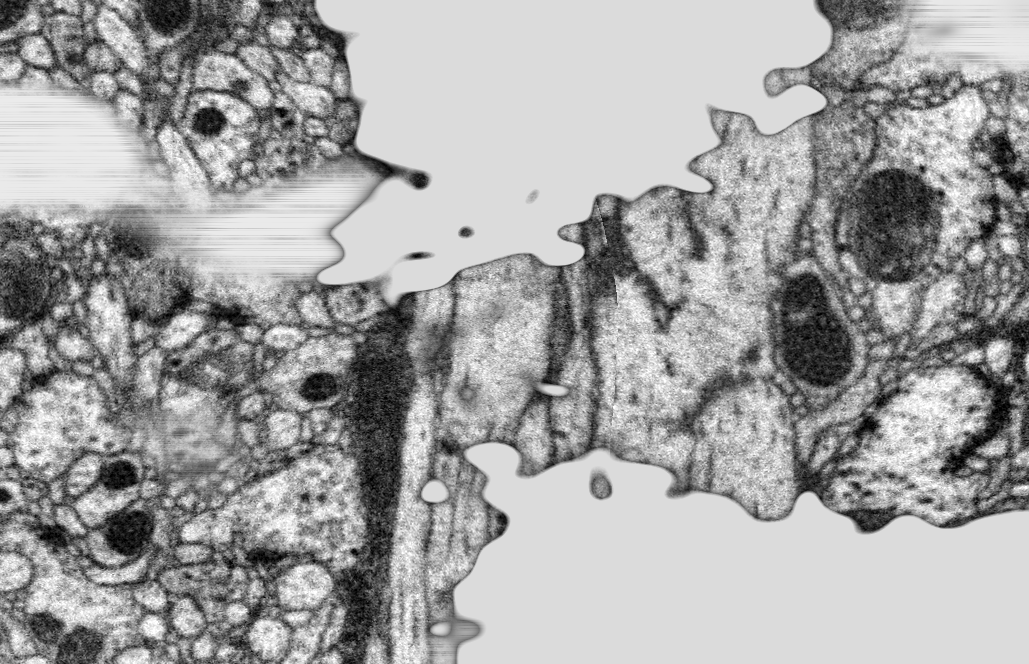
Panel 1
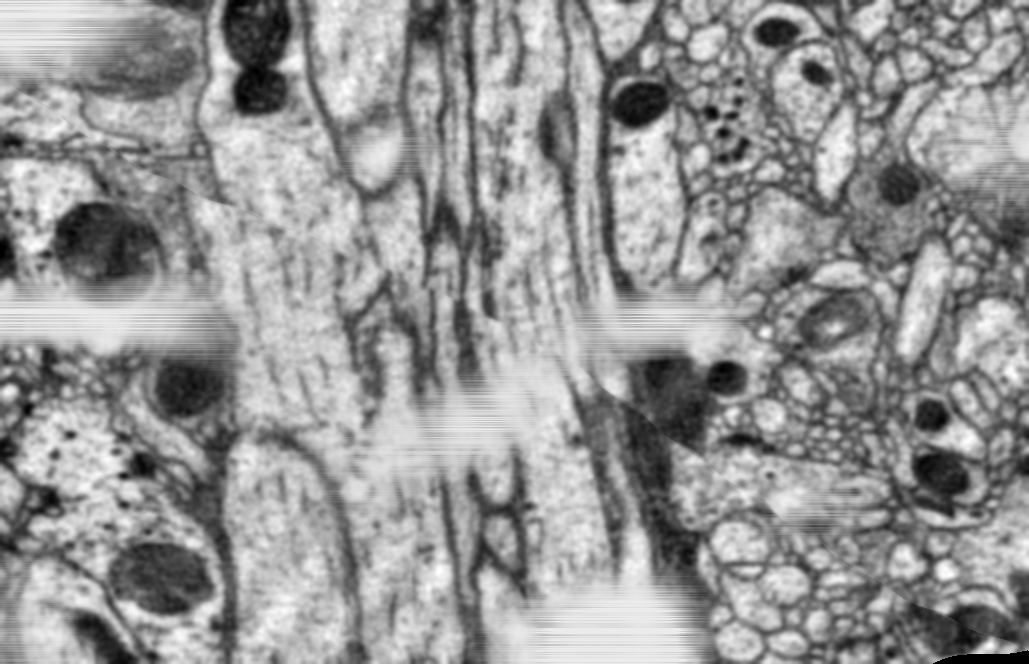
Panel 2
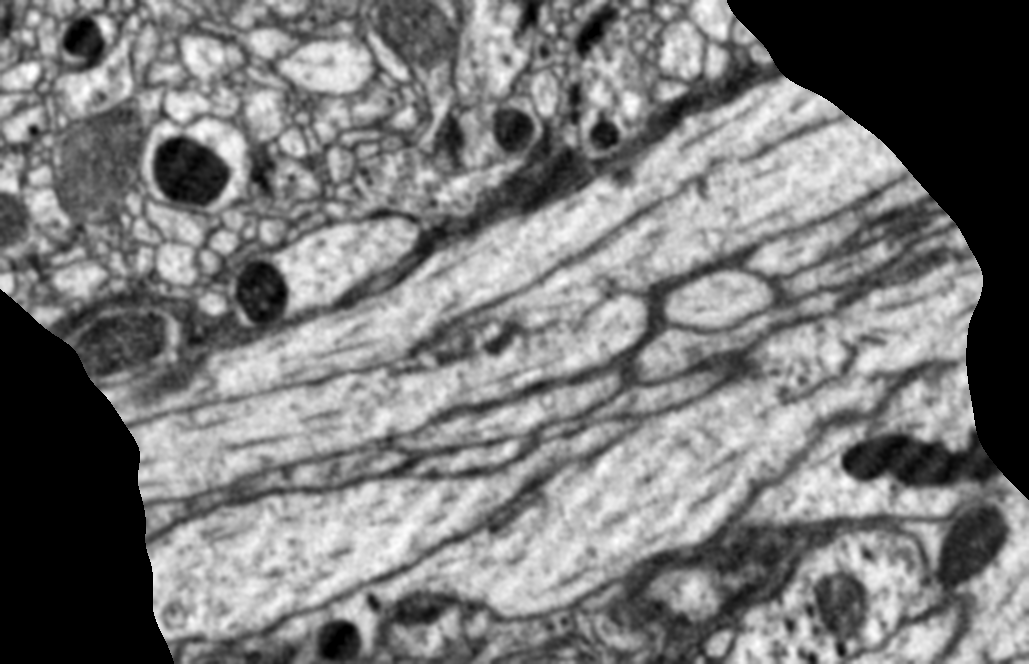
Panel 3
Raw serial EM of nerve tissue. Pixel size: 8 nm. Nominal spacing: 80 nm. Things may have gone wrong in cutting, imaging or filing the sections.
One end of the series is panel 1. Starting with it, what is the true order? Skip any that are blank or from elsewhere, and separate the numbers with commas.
1, 2, 3

